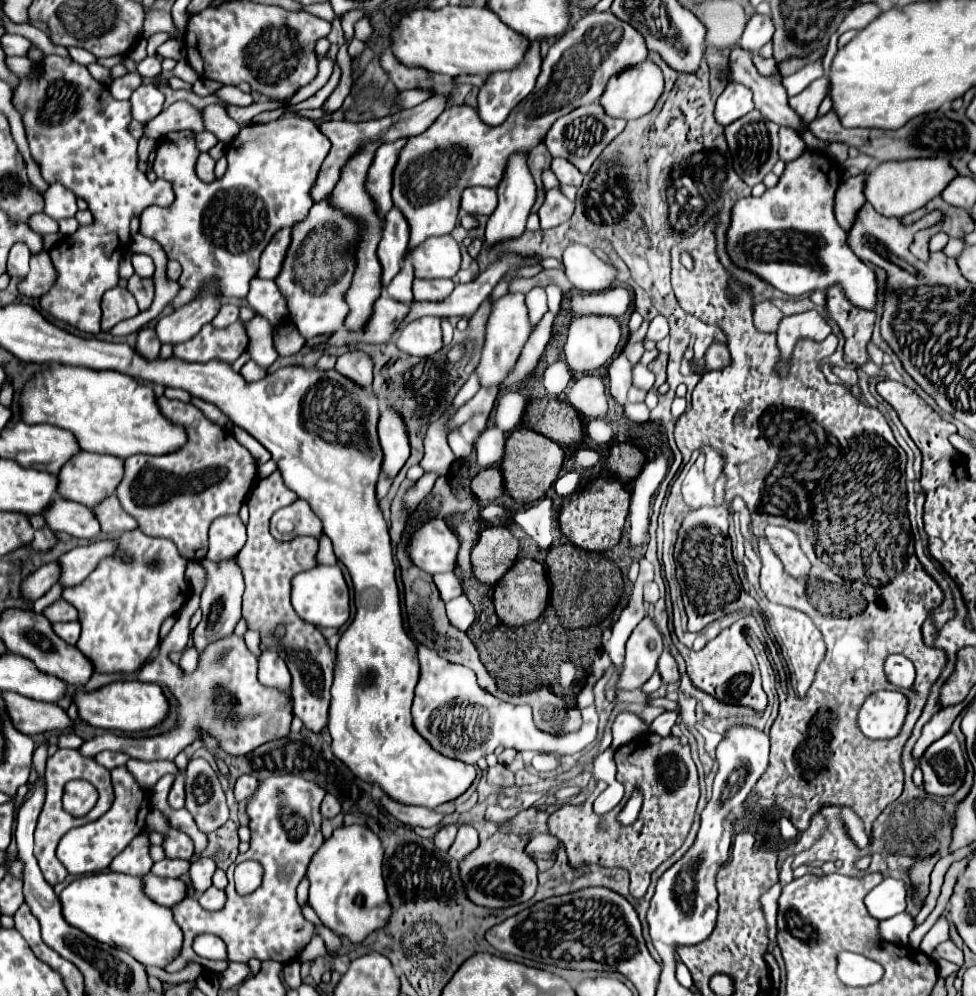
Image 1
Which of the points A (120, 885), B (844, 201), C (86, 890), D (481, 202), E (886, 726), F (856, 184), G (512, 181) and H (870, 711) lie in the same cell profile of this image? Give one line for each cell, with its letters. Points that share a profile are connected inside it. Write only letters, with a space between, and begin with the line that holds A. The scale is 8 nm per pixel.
A C
B F
D
E H
G

